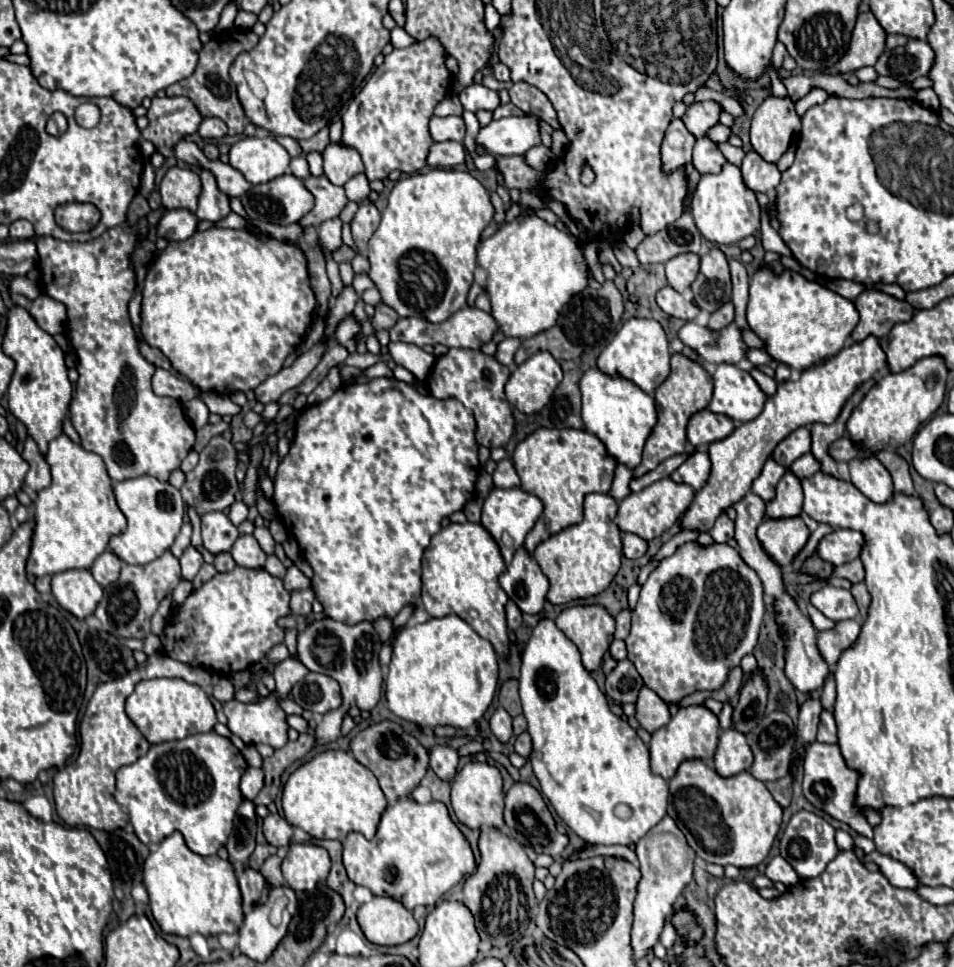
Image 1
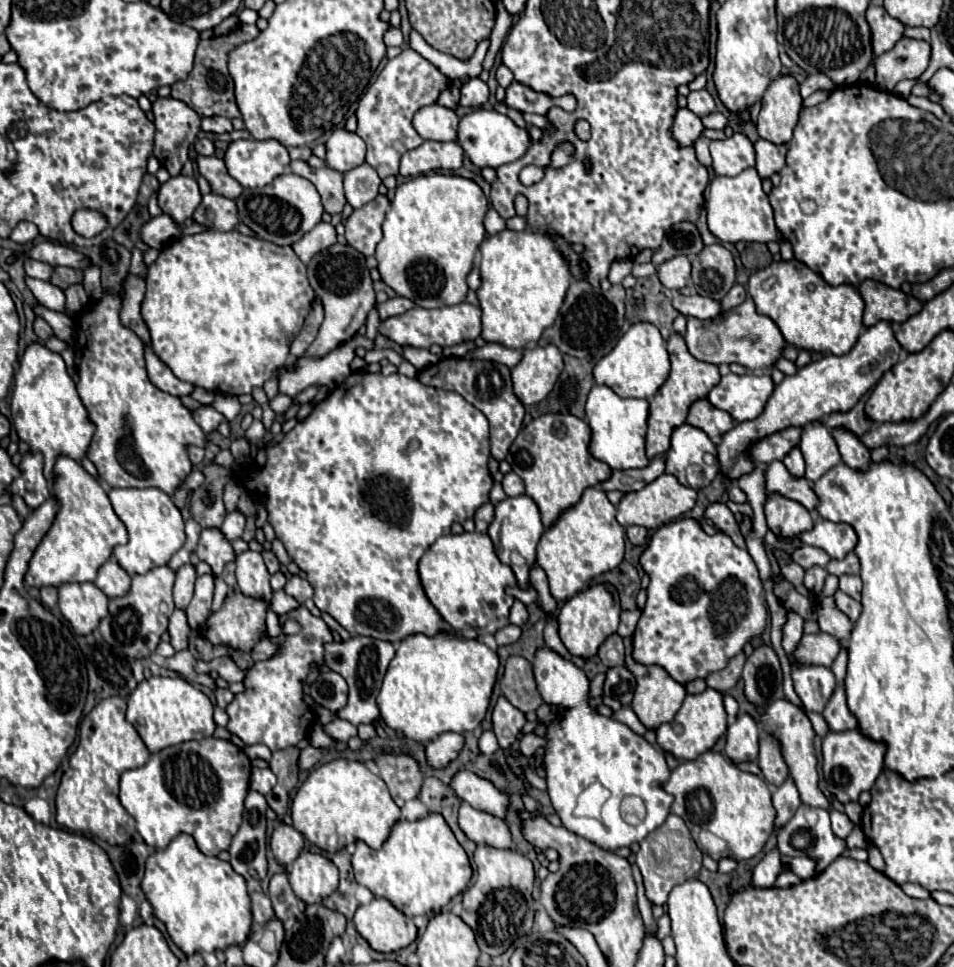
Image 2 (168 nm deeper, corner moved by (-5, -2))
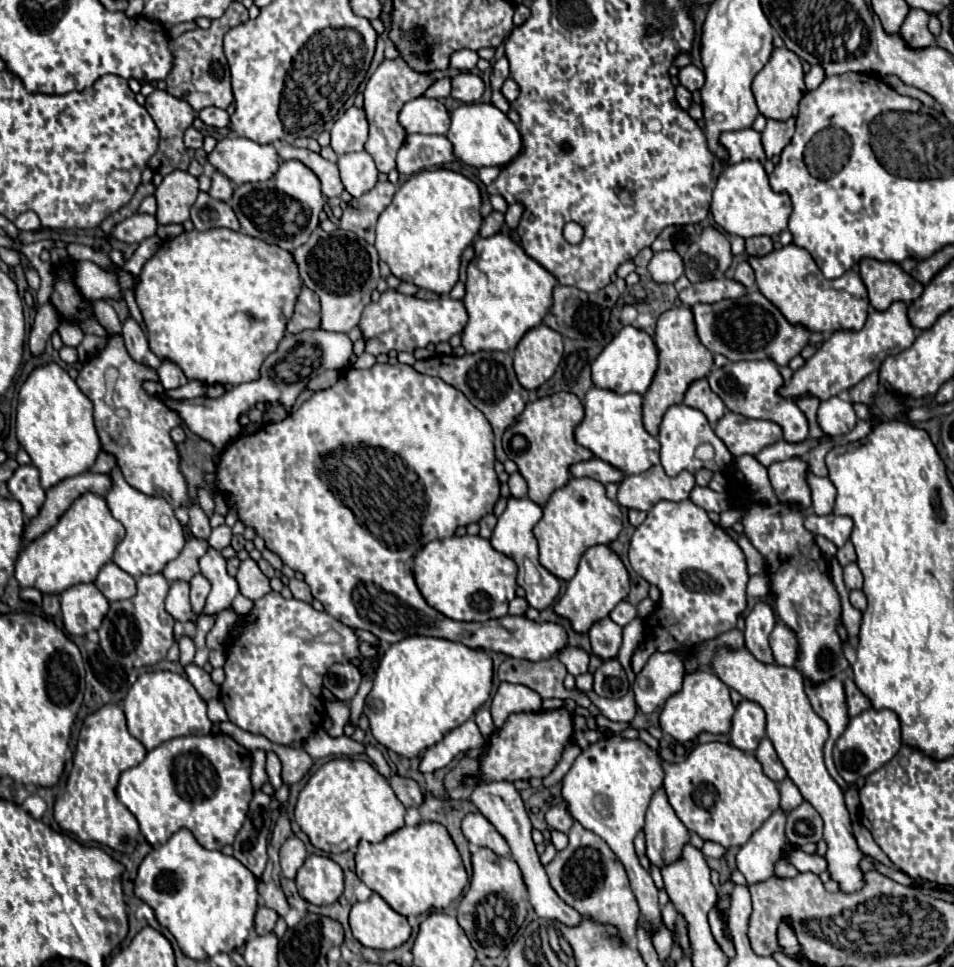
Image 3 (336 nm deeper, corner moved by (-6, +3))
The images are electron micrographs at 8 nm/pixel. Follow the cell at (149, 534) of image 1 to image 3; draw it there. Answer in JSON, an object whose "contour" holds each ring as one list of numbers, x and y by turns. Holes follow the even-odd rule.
{"contour":[[115,466,110,474,114,480,114,486,106,494,106,504,112,512,112,516,118,522,122,522,122,526,126,528,124,540,114,550,114,564,120,566,124,572,128,572,134,578,140,578,144,574,162,572,170,560,178,558,178,554,186,542,182,526,174,516,174,510,170,508,170,504,166,500,146,496,146,494,134,490,126,482,118,466]]}

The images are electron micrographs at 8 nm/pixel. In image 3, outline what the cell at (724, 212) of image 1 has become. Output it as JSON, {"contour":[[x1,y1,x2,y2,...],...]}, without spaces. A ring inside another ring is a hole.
{"contour":[[742,160,738,164,728,164,720,174,714,198,712,198,712,216,720,228,728,234,736,234,742,238,752,236,776,236,788,226,788,218,792,214,792,202,786,192,774,192,768,184,768,174,764,166,754,160]]}

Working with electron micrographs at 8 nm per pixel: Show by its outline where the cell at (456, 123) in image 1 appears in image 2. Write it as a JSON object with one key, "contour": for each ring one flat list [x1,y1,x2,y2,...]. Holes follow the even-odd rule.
{"contour":[[429,105,421,111,417,111,413,117,413,125,423,139,457,141,459,117,455,111,451,111,447,107]]}

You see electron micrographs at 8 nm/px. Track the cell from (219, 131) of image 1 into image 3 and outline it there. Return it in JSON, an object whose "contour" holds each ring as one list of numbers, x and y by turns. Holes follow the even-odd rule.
{"contour":[[208,106,208,108,200,110,200,120,206,126,214,126,214,128,226,128,230,124,228,112,222,108,216,108,216,106]]}

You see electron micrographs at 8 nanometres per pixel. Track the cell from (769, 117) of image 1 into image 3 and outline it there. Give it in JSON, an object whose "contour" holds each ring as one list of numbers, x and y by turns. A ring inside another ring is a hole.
{"contour":[[774,48,766,66,756,74,752,82,752,92,754,92,760,114,764,114,766,118,774,118,774,120,788,120,796,112,798,102,806,92,804,70,802,70,800,58,788,48]]}

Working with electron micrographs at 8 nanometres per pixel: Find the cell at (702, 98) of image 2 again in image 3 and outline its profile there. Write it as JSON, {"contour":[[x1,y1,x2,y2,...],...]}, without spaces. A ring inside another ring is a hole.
{"contour":[[688,64,688,66,680,68,678,78,680,78,680,84,686,86,690,92,700,90,702,84,704,84,704,74,702,74,702,70,700,70,698,66,694,66,694,64]]}

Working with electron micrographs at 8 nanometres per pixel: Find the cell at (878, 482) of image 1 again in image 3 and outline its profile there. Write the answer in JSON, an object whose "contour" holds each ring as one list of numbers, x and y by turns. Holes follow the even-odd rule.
{"contour":[[840,396,822,400,816,418,818,418,818,426,830,436,846,434,856,426,856,414,852,404]]}

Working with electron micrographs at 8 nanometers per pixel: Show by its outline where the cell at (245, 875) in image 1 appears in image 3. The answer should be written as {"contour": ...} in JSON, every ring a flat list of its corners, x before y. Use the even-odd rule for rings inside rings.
{"contour":[[260,906,258,912,256,912,256,932,262,936,262,934,268,934,274,930,274,924,278,920,278,914,266,906]]}

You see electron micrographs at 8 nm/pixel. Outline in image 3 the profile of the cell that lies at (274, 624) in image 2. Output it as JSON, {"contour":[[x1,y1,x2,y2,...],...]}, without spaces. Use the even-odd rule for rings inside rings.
{"contour":[[246,558,240,568,238,568,238,574,236,574,236,580,238,580,238,586,240,586,240,592,250,598,250,600,258,600,262,598,264,594,270,592,270,582,268,578,260,572,258,564,252,560,252,558]]}

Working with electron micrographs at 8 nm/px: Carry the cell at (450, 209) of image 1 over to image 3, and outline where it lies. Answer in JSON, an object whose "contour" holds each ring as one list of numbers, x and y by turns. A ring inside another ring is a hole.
{"contour":[[438,168,438,170,424,170,418,174,412,174,398,188,392,202,386,206,386,210,378,218,374,246,380,254,380,260,384,260,390,266,392,274,400,278,402,282,410,282,438,294,450,292,452,286,458,282,460,256,464,248,472,244,474,236,480,230,480,224,482,224,482,218,478,214,480,204,482,204,482,198,480,198,478,186,458,172]]}

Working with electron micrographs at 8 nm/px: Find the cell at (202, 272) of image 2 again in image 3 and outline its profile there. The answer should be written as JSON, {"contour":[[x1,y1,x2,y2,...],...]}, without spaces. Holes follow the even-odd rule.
{"contour":[[212,228,212,230,206,230,206,232,190,230,190,232,182,232,176,238,164,240,160,250,144,264,144,268,140,272,140,282,136,286,136,302,138,302,138,308,140,308,144,324,146,324,146,336,148,336,150,350,160,360,172,360,174,364,178,364,188,380,200,380,200,382,206,382,206,384,236,386,236,384,250,382,250,380,258,378,258,370,260,370,264,358,270,352,274,352,274,348,278,346,278,342,282,340,282,336,286,332,286,320,290,320,290,312,294,312,294,300,298,298,300,286,302,286,302,282,300,282,300,276,298,276,298,268,296,268,290,252,286,252,286,250,274,246,274,244,266,244,258,238,246,236,242,232,228,230,228,228]]}

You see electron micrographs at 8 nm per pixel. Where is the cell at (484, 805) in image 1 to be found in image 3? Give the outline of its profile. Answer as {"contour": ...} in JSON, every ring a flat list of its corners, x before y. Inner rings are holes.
{"contour":[[480,812,468,814,462,820,462,832,470,844,490,848,498,856,510,856,510,848,508,848,506,840,498,834,498,830]]}

